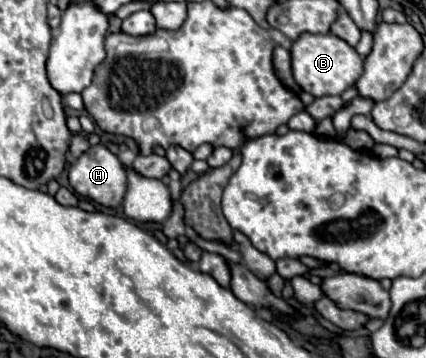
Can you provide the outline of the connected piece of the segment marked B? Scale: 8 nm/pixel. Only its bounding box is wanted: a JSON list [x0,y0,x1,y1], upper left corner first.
[290,34,362,98]

